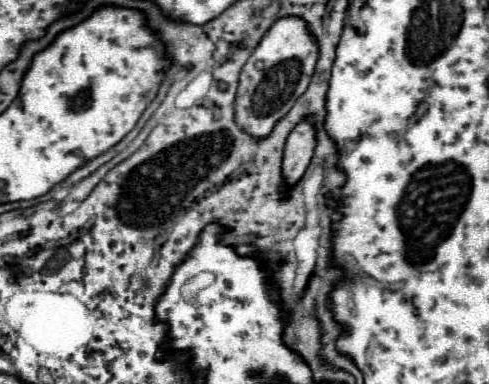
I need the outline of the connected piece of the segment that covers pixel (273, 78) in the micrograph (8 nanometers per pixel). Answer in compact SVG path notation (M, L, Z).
M283 16L277 20L241 70L235 98L235 122L255 138L267 136L277 120L281 120L307 90L317 58L317 40L307 30L305 20L299 16Z

